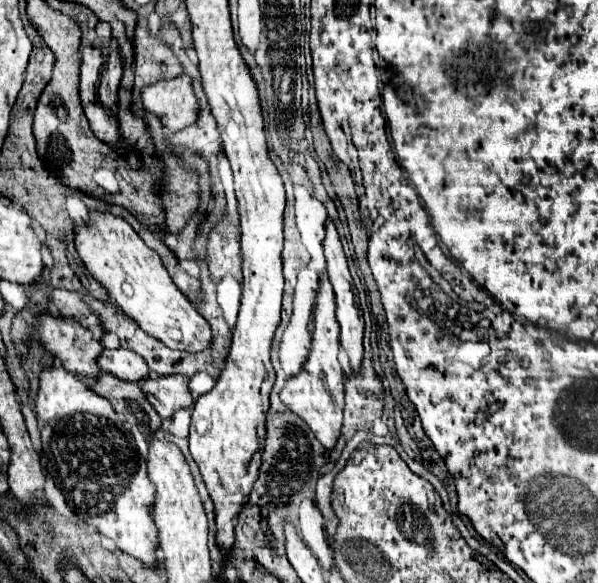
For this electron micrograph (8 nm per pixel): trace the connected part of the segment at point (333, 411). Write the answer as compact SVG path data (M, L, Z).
M323 272L313 308L311 350L301 372L285 382L281 390L281 400L285 406L289 406L297 416L301 416L309 424L309 428L315 432L317 440L325 448L335 446L343 420L343 368L337 360L337 352L339 352L337 342L339 342L339 324L335 320L335 292L331 282L327 280L327 274Z

